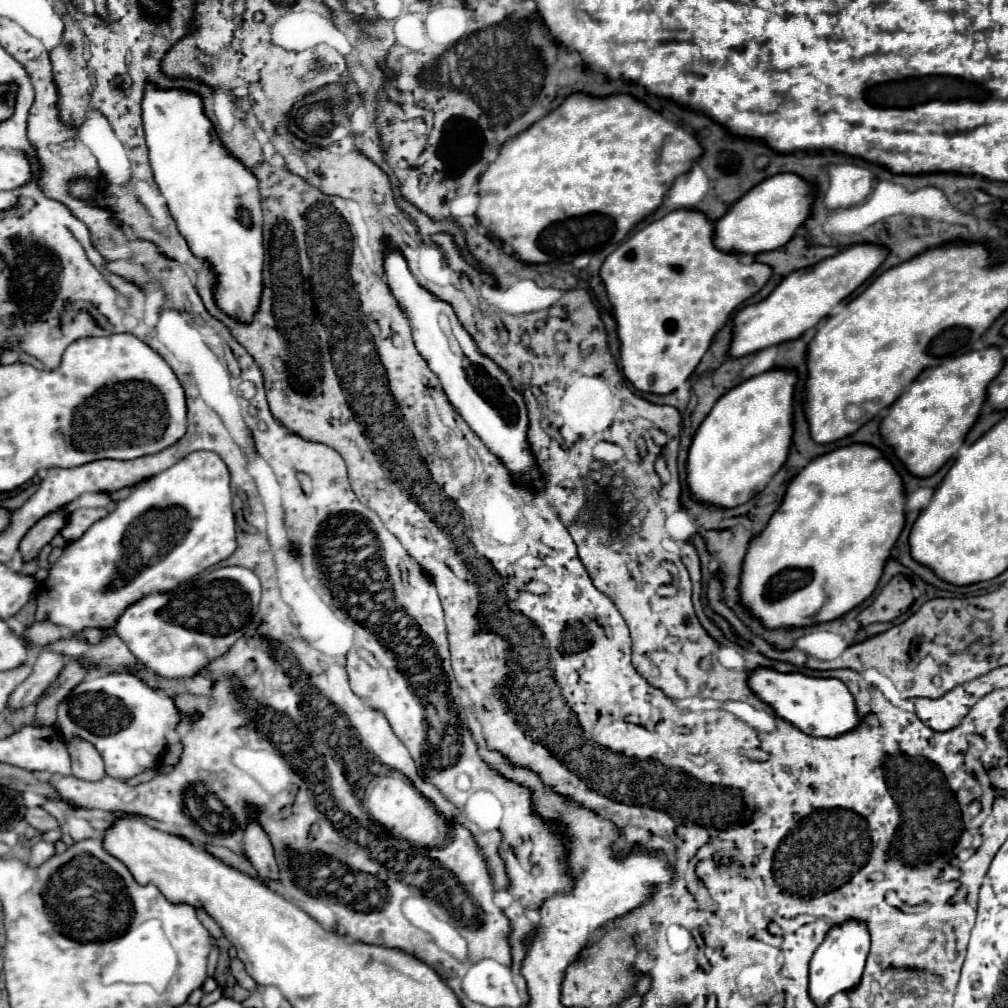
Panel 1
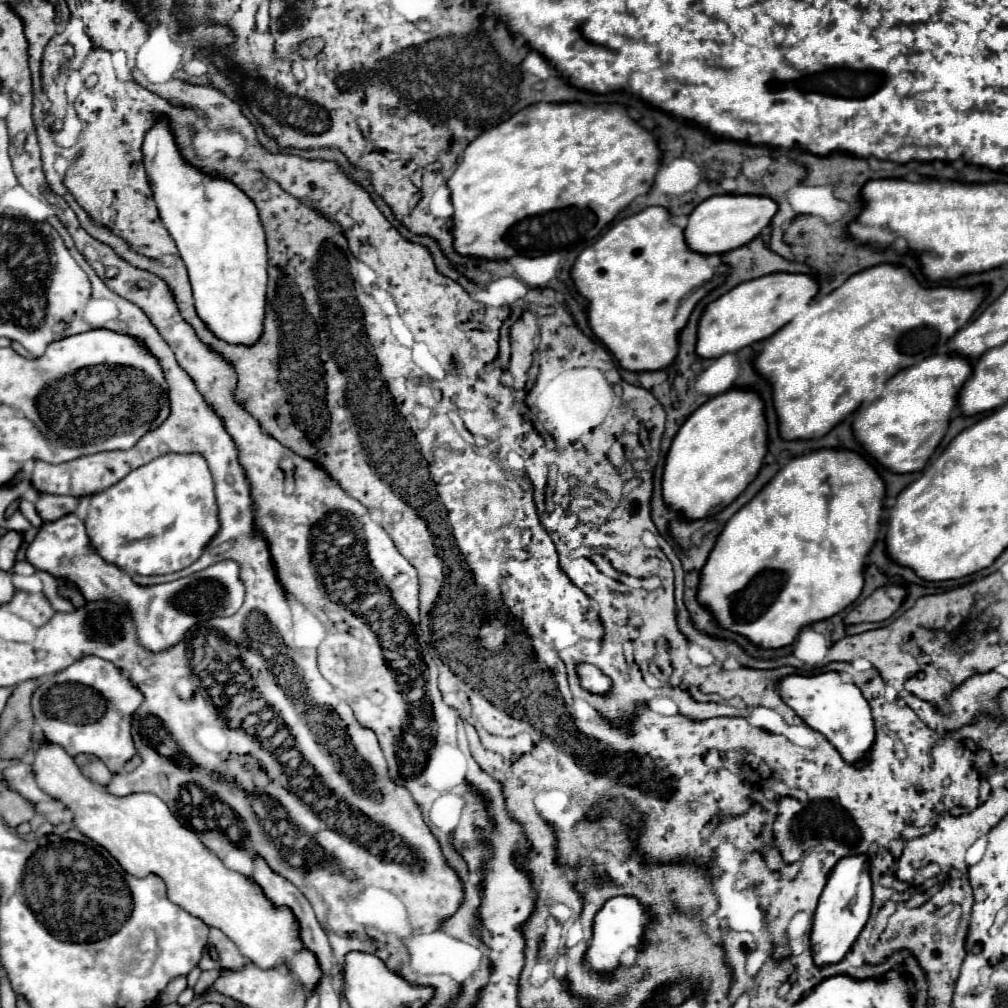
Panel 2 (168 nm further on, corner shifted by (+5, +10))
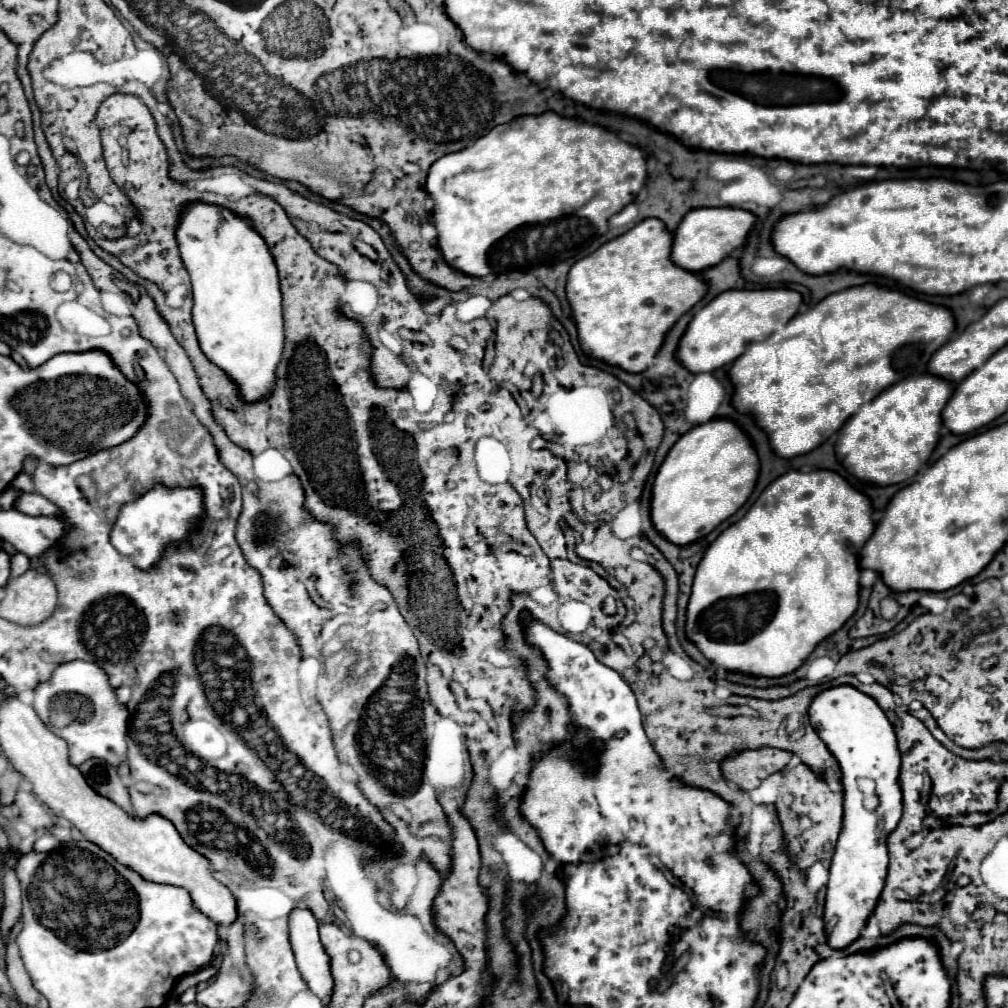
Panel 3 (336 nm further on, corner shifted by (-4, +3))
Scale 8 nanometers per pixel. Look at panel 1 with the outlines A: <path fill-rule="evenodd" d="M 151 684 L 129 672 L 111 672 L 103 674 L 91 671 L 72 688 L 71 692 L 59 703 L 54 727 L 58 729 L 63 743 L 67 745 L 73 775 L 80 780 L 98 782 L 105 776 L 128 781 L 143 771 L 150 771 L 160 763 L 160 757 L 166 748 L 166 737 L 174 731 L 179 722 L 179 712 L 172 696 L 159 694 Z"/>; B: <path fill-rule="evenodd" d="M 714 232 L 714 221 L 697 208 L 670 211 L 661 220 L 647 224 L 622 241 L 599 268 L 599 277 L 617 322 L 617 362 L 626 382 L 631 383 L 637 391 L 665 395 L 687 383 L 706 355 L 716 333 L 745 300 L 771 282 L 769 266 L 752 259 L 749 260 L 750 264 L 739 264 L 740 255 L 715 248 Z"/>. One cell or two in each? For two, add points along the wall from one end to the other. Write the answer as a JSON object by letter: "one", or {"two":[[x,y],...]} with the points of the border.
{"A":{"two":[[67,745],[74,737],[88,741],[100,755],[106,774]]},"B":"one"}

